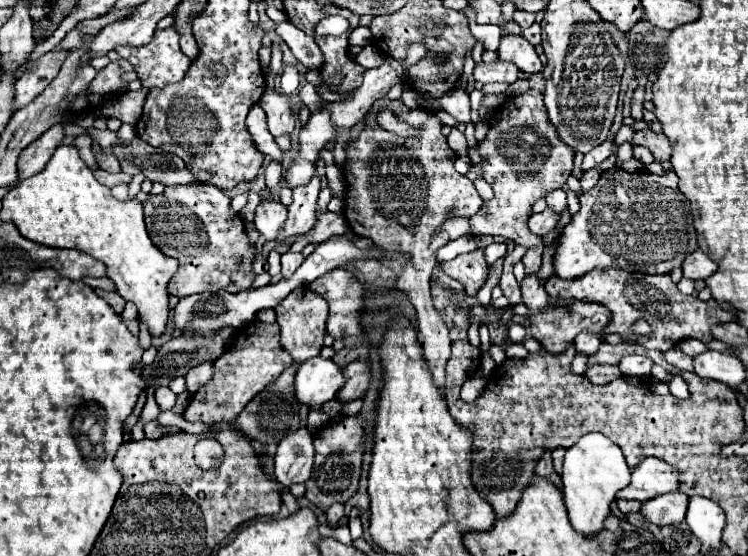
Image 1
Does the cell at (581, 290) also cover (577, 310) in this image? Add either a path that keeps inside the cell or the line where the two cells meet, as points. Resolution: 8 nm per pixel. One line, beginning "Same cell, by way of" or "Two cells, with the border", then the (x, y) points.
Two cells, with the border (545, 285), (546, 291), (550, 294), (550, 297), (553, 299), (594, 302), (605, 305), (612, 312), (611, 324), (609, 324), (605, 328), (606, 334)

